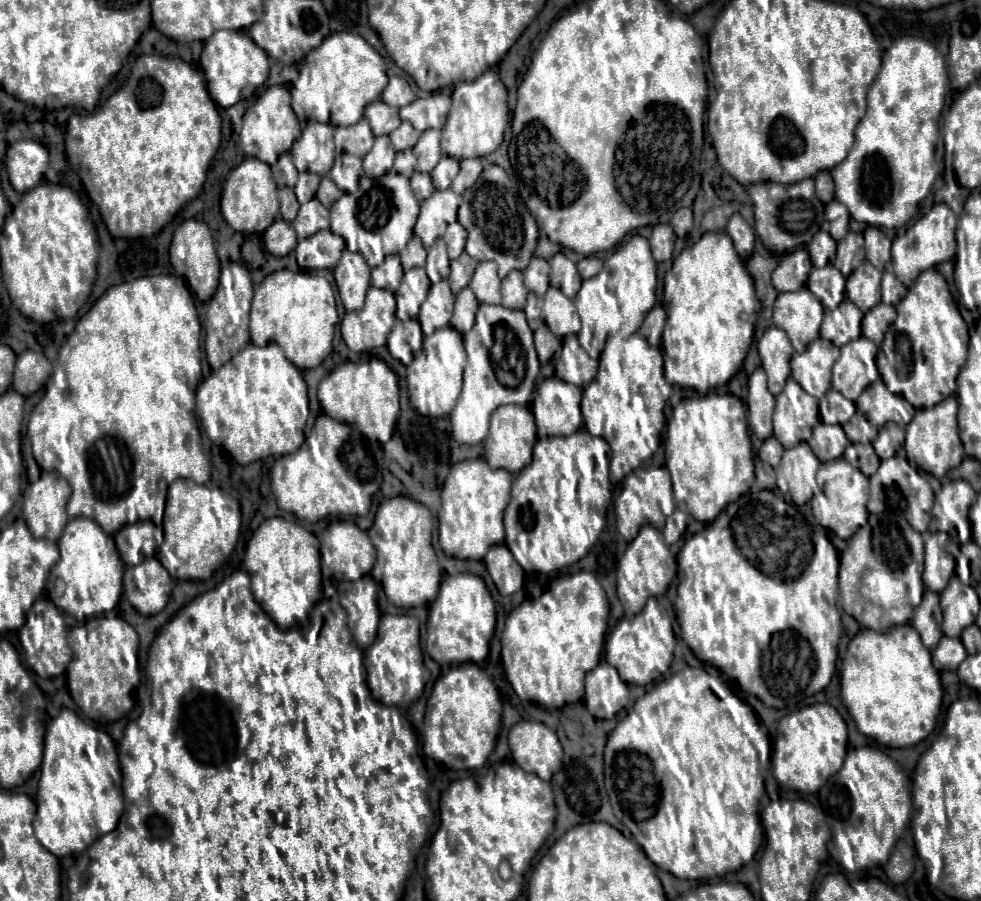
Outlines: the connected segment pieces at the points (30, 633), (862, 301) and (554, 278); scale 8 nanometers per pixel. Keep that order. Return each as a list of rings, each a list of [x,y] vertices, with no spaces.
[[[41,598],[33,604],[31,612],[28,612],[26,622],[18,632],[19,641],[25,651],[24,659],[27,660],[29,668],[41,678],[52,678],[59,675],[67,662],[71,660],[71,650],[67,646],[65,638],[65,622],[61,612],[53,606],[48,598]]]
[[[865,260],[847,276],[845,294],[859,310],[867,312],[881,300],[881,272]]]
[[[559,252],[549,260],[549,264],[551,264],[551,286],[559,288],[565,296],[573,298],[581,288],[581,276],[577,272],[575,262],[571,262],[567,256]]]

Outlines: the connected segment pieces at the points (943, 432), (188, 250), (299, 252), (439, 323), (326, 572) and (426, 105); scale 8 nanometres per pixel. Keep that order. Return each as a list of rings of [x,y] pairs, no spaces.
[[[955,396],[945,398],[933,408],[917,410],[913,420],[907,424],[905,434],[907,434],[907,440],[905,440],[907,458],[915,462],[921,470],[937,478],[945,476],[951,468],[959,466],[963,460],[963,444],[957,434],[957,398]]]
[[[185,220],[173,234],[171,248],[169,248],[169,260],[171,266],[179,276],[183,276],[191,288],[191,292],[201,300],[207,302],[215,294],[215,288],[219,284],[219,258],[215,254],[215,240],[211,236],[211,230],[205,222],[197,220]]]
[[[319,230],[317,234],[299,240],[295,248],[297,264],[299,268],[309,268],[309,270],[333,270],[335,264],[339,262],[339,256],[345,248],[345,240],[331,230]]]
[[[441,280],[439,284],[431,286],[431,290],[419,310],[419,324],[421,324],[421,330],[425,336],[433,334],[437,328],[449,326],[453,302],[455,302],[455,296],[449,290],[447,280]]]
[[[337,520],[327,526],[327,530],[321,536],[321,570],[323,576],[331,582],[341,580],[359,580],[361,576],[369,574],[375,562],[375,548],[367,536],[355,522]]]
[[[437,92],[429,98],[417,98],[415,102],[403,106],[401,120],[411,122],[413,128],[419,132],[429,128],[443,128],[449,108],[451,108],[451,96]]]

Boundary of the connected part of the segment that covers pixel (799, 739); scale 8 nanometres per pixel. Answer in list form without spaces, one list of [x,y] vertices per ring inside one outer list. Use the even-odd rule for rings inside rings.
[[[831,704],[804,706],[781,718],[772,743],[772,770],[775,780],[784,789],[803,794],[817,792],[841,766],[848,750],[845,720]]]

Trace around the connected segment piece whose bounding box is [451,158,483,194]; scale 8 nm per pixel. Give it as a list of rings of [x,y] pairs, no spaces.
[[[471,158],[471,160],[461,160],[461,170],[459,174],[455,176],[453,184],[451,184],[451,190],[457,192],[457,194],[463,194],[471,184],[475,184],[475,180],[479,178],[483,170],[483,164],[479,158]]]

